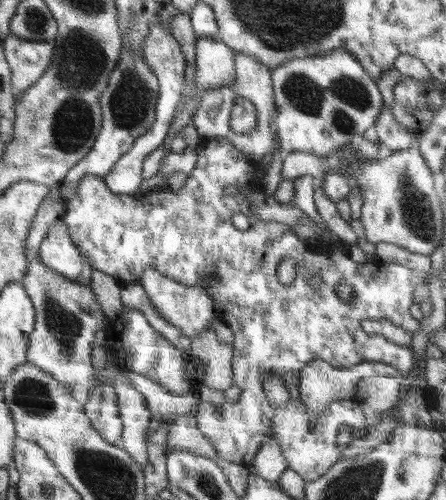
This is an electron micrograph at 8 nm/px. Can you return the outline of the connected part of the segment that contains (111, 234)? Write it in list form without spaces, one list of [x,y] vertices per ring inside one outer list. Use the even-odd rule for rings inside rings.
[[[225,137],[204,141],[196,153],[198,161],[195,168],[178,191],[170,191],[167,184],[156,193],[114,193],[101,177],[85,175],[78,182],[76,195],[67,201],[68,208],[61,220],[49,227],[41,241],[39,258],[46,267],[61,276],[87,286],[94,270],[100,270],[120,283],[139,283],[143,272],[151,267],[163,276],[187,286],[203,287],[211,296],[217,315],[234,334],[232,384],[241,389],[241,394],[236,404],[225,402],[223,406],[216,406],[200,402],[195,416],[198,430],[214,444],[214,449],[223,458],[246,467],[253,462],[253,456],[261,448],[263,440],[271,436],[279,444],[289,469],[297,472],[305,482],[317,480],[339,461],[341,451],[337,447],[336,437],[340,431],[348,428],[353,437],[365,438],[377,423],[365,423],[363,410],[353,397],[334,402],[326,412],[309,415],[299,392],[303,367],[313,359],[321,359],[337,368],[351,368],[362,362],[385,362],[399,370],[402,377],[408,375],[415,364],[412,347],[399,346],[384,336],[373,335],[365,330],[364,323],[386,318],[404,328],[411,336],[419,332],[419,321],[410,315],[410,306],[414,303],[415,287],[428,286],[429,275],[396,263],[358,263],[346,255],[349,244],[341,242],[340,246],[334,246],[332,243],[302,240],[289,225],[255,218],[252,208],[247,205],[247,193],[253,194],[261,188],[255,178],[255,164],[248,156],[236,149]],[[236,212],[245,214],[249,219],[247,230],[238,230],[231,222]],[[282,257],[293,258],[296,262],[297,276],[291,286],[283,286],[277,280],[276,266]],[[315,273],[321,277],[318,289],[309,286],[309,279]],[[344,279],[352,288],[349,304],[342,301],[336,291],[337,284]],[[273,376],[282,380],[290,394],[289,401],[279,406],[279,409],[271,406],[263,390],[264,380]]]

